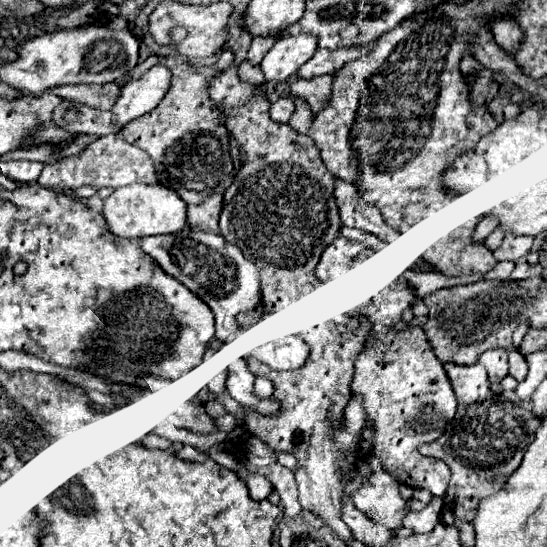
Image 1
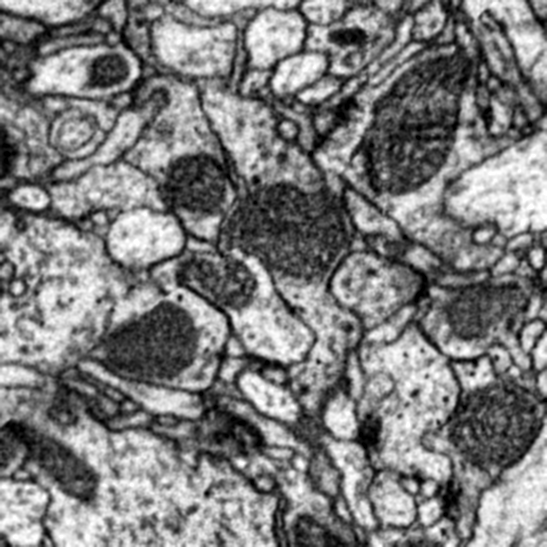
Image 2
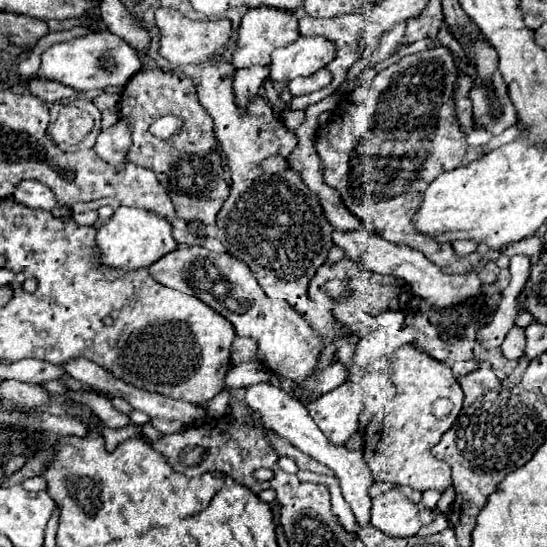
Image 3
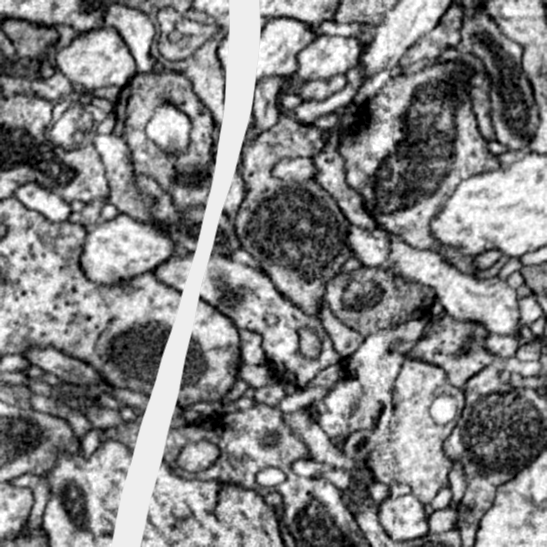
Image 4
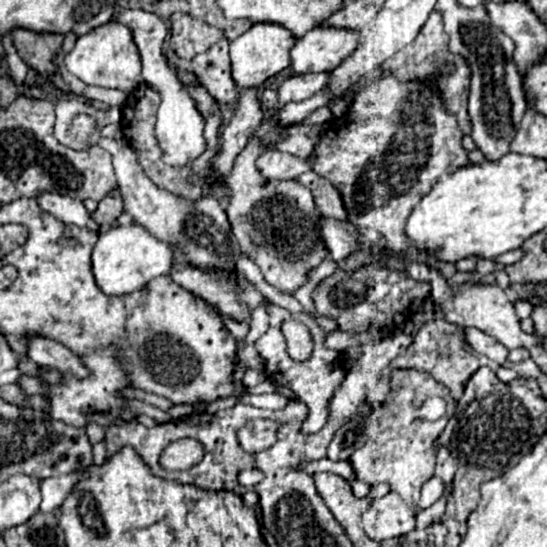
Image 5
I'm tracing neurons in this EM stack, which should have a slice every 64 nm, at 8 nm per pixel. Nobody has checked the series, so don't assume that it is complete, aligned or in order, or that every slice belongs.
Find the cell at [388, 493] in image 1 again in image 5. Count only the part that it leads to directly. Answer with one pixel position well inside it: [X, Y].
[390, 517]

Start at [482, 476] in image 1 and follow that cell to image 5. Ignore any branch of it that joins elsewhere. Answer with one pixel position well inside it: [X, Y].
[496, 424]

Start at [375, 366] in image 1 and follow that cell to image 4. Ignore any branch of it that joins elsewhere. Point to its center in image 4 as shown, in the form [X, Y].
[417, 459]

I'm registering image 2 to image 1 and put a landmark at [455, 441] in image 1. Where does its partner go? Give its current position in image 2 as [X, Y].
[459, 432]

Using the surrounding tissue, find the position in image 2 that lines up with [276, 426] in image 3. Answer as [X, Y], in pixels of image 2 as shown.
[274, 418]

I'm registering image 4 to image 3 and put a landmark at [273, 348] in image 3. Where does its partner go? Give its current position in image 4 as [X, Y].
[275, 348]

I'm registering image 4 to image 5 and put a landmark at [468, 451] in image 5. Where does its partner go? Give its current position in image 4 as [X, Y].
[481, 453]

